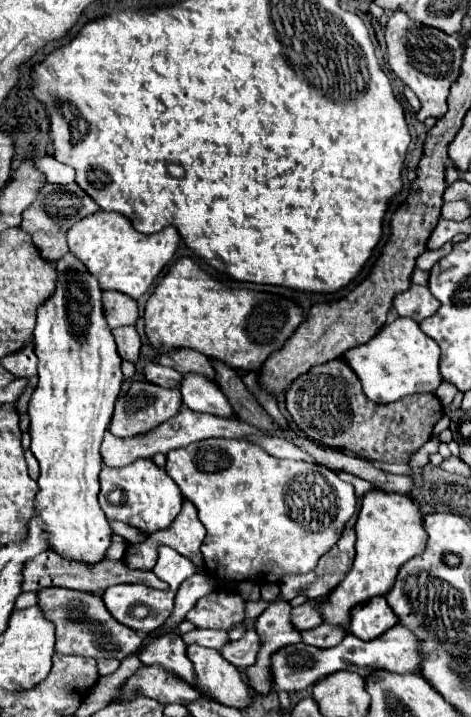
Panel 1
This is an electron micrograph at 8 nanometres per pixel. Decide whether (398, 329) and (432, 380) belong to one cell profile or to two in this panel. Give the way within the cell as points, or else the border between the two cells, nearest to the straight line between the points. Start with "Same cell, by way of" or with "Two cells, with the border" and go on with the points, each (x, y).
Same cell, by way of (408, 346), (429, 366)

